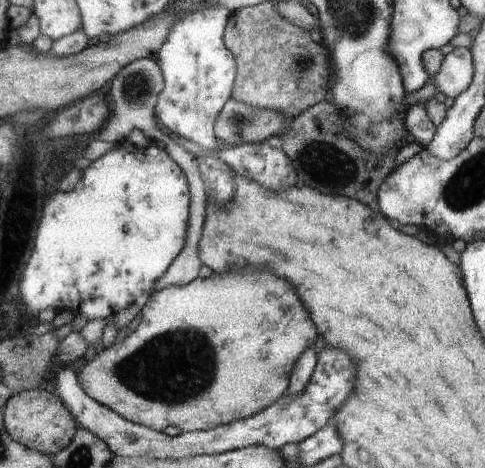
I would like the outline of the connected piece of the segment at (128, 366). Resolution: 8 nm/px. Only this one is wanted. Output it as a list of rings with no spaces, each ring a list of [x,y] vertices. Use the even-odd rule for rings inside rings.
[[[234,271],[226,274],[212,273],[208,278],[197,277],[186,286],[168,286],[154,291],[150,300],[142,307],[138,321],[122,342],[114,341],[110,348],[103,348],[99,354],[91,353],[79,363],[75,374],[82,390],[90,398],[134,424],[156,430],[156,432],[164,432],[168,426],[178,426],[182,432],[207,431],[217,426],[238,422],[238,420],[246,420],[270,408],[272,404],[276,404],[288,390],[290,373],[296,360],[302,356],[302,352],[308,346],[314,345],[317,336],[318,330],[314,322],[310,320],[304,304],[300,302],[296,290],[290,286],[288,280],[276,278],[266,272],[258,272],[258,274],[250,274],[250,272],[236,274]]]

